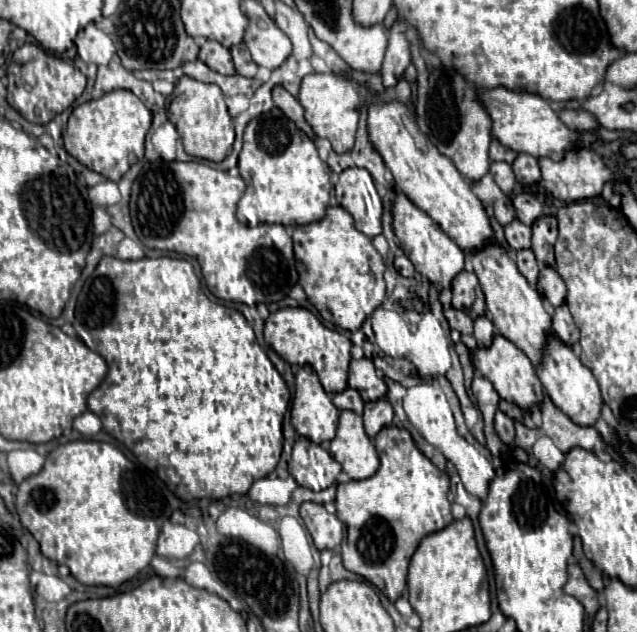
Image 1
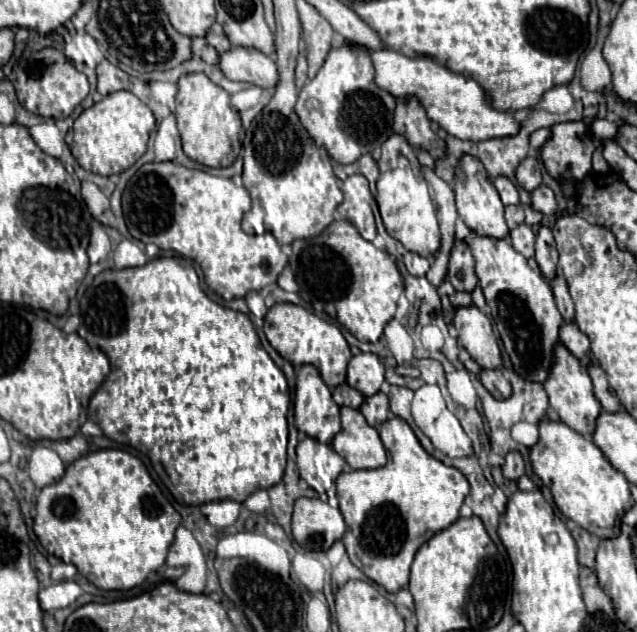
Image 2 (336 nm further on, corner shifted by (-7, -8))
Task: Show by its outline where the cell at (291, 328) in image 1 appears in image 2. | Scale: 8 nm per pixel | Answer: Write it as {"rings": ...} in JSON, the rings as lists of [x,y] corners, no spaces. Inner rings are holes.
{"rings":[[[290,302],[274,304],[264,318],[264,334],[272,344],[272,348],[294,366],[302,366],[302,364],[316,366],[330,390],[346,382],[346,366],[348,360],[352,358],[348,342],[338,330],[338,326],[314,316],[312,310]]]}

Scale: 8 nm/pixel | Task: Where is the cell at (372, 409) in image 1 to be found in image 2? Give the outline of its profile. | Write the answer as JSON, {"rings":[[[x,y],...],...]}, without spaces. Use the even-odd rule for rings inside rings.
{"rings":[[[382,392],[366,396],[364,406],[360,406],[360,412],[364,414],[364,418],[370,426],[378,428],[388,418],[388,396]]]}

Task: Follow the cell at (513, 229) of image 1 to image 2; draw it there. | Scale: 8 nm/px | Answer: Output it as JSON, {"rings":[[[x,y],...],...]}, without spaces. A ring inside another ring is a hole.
{"rings":[[[520,224],[510,232],[510,244],[516,252],[520,252],[524,258],[532,258],[534,256],[534,232],[530,226]]]}

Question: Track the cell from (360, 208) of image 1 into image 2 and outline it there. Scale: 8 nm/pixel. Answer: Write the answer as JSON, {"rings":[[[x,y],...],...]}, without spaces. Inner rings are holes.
{"rings":[[[362,174],[348,176],[342,182],[342,192],[344,192],[344,202],[338,212],[358,228],[362,238],[372,242],[376,238],[376,224],[370,206],[372,194],[368,188],[368,180]]]}

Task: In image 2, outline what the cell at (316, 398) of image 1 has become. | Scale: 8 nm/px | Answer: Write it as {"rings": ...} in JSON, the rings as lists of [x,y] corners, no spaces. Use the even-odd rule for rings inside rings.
{"rings":[[[306,364],[296,376],[296,396],[294,396],[294,420],[296,428],[310,438],[328,444],[340,432],[340,414],[332,400],[332,394],[318,370]]]}

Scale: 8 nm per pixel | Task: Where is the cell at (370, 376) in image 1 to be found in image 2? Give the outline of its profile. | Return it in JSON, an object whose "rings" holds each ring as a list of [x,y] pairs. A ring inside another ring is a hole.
{"rings":[[[358,354],[348,362],[348,378],[346,382],[360,390],[364,396],[372,396],[380,390],[384,382],[384,364],[376,354]]]}

